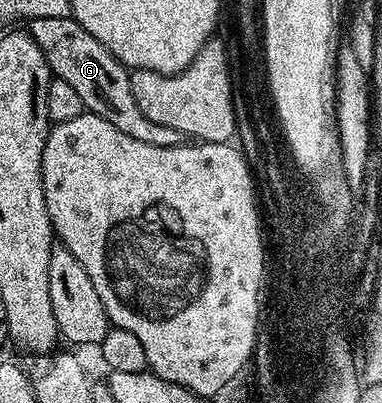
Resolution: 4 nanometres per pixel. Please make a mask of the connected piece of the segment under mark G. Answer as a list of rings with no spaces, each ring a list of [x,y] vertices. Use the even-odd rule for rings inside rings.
[[[32,18],[29,32],[37,42],[37,48],[41,48],[52,75],[65,80],[65,84],[77,91],[86,113],[101,116],[101,120],[109,120],[113,128],[121,128],[125,136],[133,136],[133,140],[141,140],[144,144],[153,144],[157,148],[184,145],[184,134],[173,128],[165,128],[165,124],[153,124],[149,116],[137,108],[129,85],[128,67],[116,60],[109,48],[101,44],[101,40],[89,36],[89,32],[85,32],[85,28],[81,28],[75,18]]]

